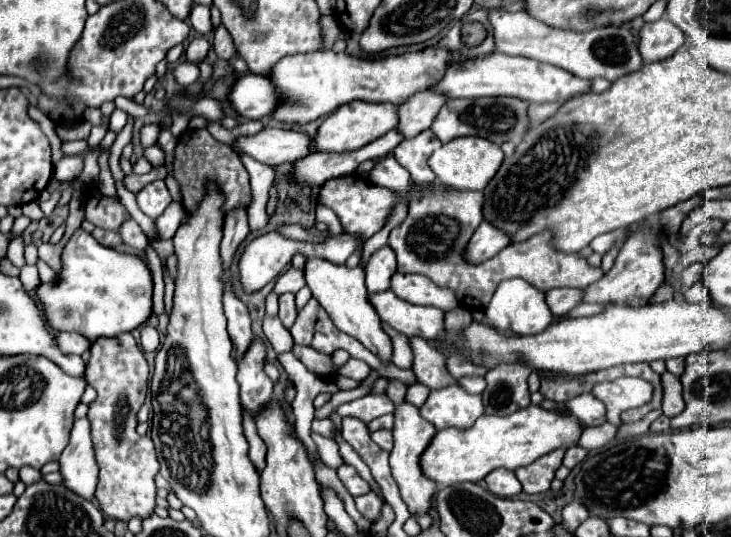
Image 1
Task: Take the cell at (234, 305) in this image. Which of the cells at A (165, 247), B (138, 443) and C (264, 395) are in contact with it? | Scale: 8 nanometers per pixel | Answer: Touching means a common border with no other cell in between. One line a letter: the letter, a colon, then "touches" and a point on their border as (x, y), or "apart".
A: apart
B: apart
C: touches (247, 349)

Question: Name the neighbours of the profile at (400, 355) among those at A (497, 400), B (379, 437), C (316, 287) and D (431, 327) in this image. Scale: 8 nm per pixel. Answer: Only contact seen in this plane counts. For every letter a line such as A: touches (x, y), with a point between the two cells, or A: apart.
A: apart
B: apart
C: touches (389, 340)
D: touches (396, 330)

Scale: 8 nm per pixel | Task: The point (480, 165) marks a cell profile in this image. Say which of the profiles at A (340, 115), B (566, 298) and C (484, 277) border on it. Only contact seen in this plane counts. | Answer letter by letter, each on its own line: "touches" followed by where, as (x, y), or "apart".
A: apart
B: apart
C: touches (467, 190)

